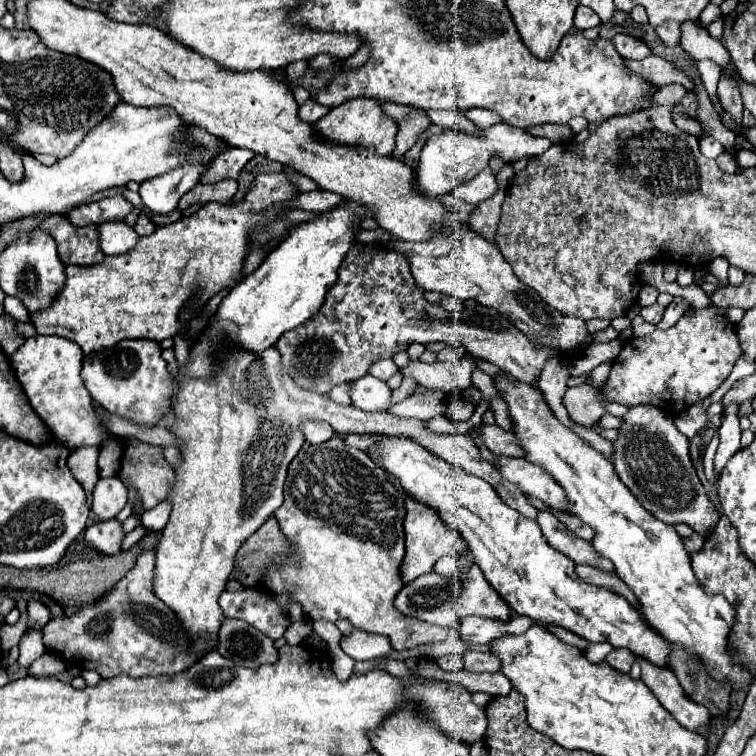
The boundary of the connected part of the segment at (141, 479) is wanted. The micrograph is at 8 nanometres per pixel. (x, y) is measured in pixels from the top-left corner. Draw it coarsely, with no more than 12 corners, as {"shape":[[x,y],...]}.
{"shape":[[126,439],[121,481],[142,511],[174,485],[162,447]]}

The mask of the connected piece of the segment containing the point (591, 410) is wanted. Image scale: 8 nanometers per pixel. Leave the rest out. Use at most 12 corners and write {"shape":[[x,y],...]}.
{"shape":[[590,385],[570,387],[564,403],[572,421],[592,427],[604,413]]}

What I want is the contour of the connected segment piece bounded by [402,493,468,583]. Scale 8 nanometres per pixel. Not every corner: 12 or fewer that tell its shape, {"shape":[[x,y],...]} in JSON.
{"shape":[[404,493],[404,583],[466,551],[458,531]]}

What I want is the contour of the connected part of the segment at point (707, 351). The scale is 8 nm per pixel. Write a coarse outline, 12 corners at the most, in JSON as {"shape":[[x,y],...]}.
{"shape":[[690,309],[624,341],[610,401],[668,415],[740,359],[734,325]]}

